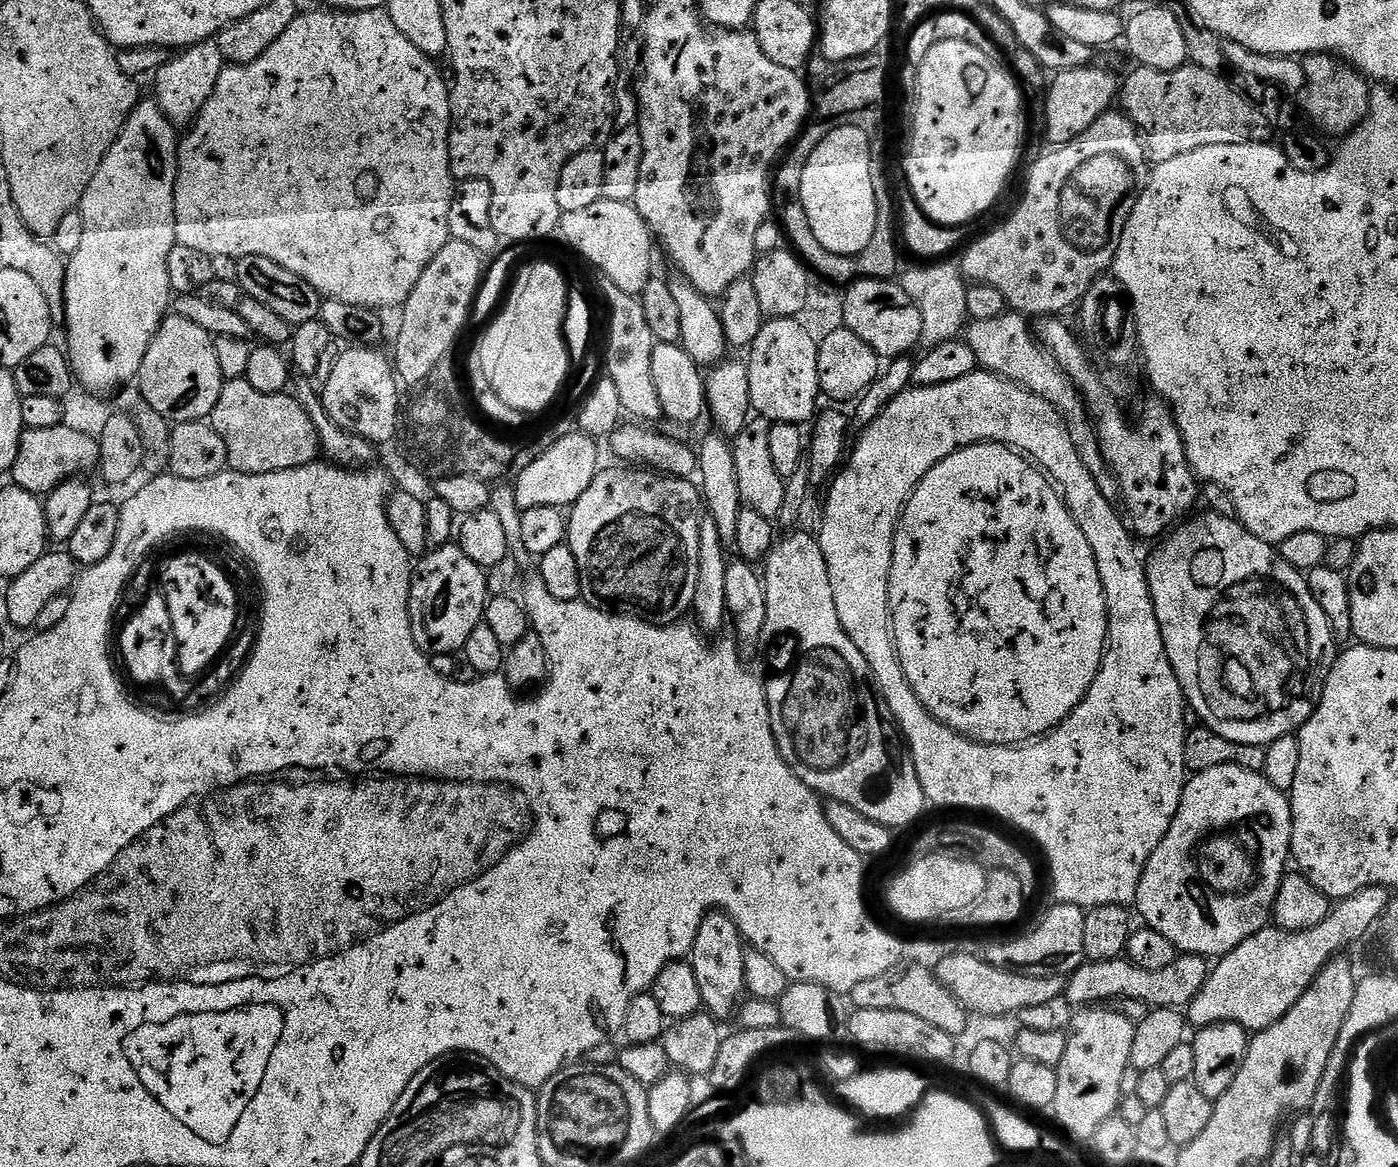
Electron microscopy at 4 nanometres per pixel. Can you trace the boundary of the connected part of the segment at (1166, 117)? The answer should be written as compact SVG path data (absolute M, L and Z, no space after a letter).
M1195 66L1169 72L1141 67L1135 71L1119 85L1118 104L1139 128L1149 161L1178 158L1178 154L1211 144L1262 144L1273 139L1274 129L1266 122L1266 114L1241 92L1235 92L1221 73Z

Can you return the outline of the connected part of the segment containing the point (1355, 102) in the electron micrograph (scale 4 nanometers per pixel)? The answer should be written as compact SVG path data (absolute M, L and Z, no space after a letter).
M1332 54L1303 57L1304 89L1298 94L1298 107L1305 117L1317 124L1321 133L1347 137L1368 116L1370 84L1351 64Z

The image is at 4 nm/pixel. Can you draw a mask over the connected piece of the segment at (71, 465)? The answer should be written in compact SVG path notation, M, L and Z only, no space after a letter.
M62 423L50 430L25 430L18 446L18 458L14 458L10 473L11 483L15 487L47 494L70 479L83 477L83 472L97 471L100 463L99 439L68 427L67 423Z

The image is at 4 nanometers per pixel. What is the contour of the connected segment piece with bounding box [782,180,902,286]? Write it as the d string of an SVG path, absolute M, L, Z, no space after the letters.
M892 180L884 184L884 196L880 196L879 204L884 204L884 208L878 208L878 222L874 230L874 238L870 242L870 246L866 246L866 250L862 250L857 256L839 256L826 250L826 246L822 246L822 242L818 242L818 238L814 238L814 234L810 230L810 218L806 218L806 210L799 202L792 202L785 206L782 232L787 243L795 249L800 259L808 265L813 273L820 272L826 279L833 280L836 284L847 286L856 283L857 280L892 280L902 268L900 252L896 249L896 240L898 244L898 204L896 208Z

